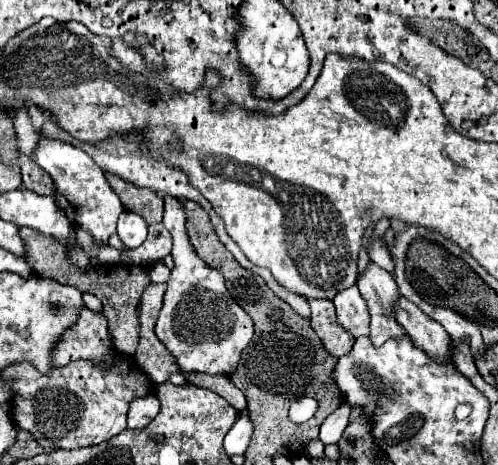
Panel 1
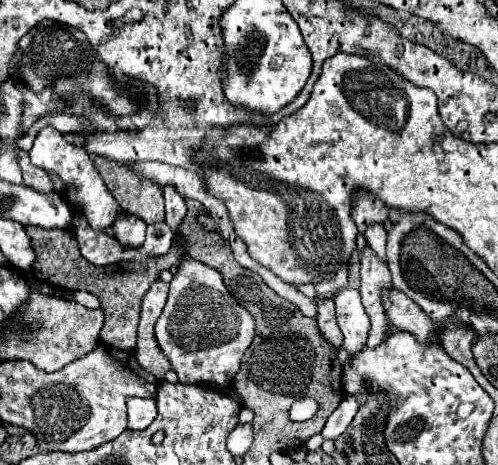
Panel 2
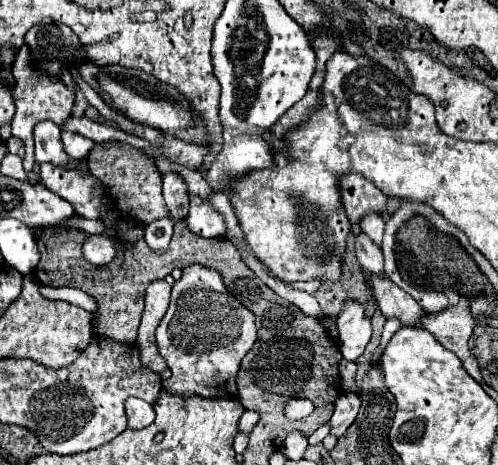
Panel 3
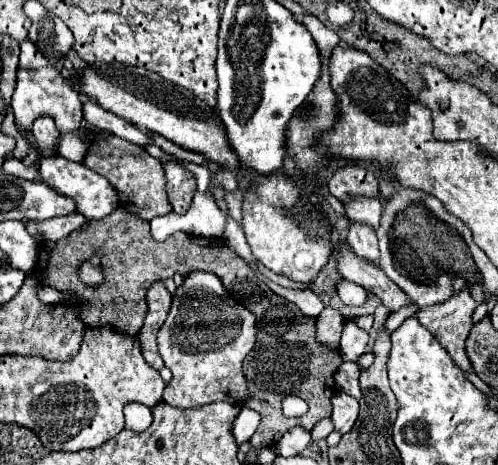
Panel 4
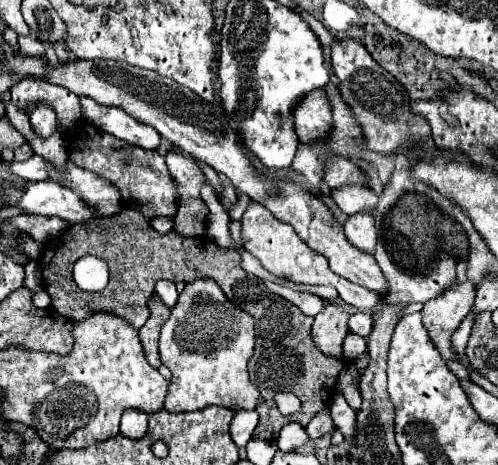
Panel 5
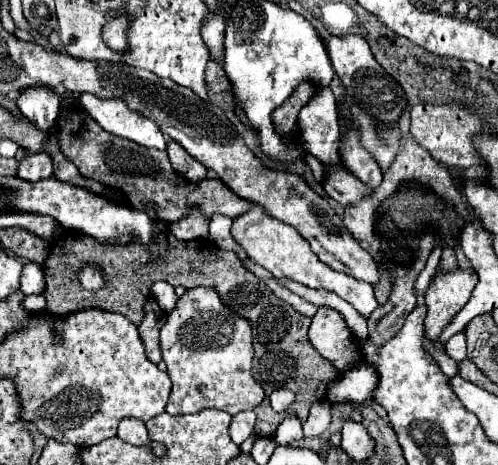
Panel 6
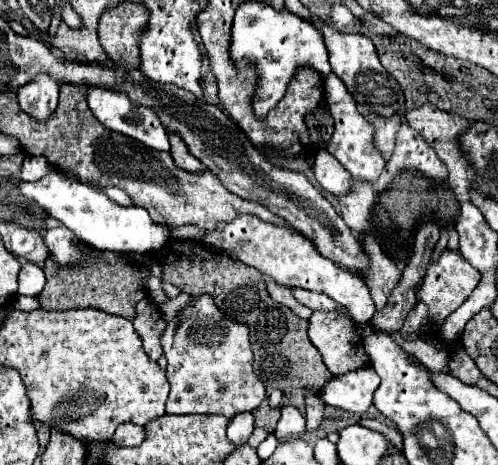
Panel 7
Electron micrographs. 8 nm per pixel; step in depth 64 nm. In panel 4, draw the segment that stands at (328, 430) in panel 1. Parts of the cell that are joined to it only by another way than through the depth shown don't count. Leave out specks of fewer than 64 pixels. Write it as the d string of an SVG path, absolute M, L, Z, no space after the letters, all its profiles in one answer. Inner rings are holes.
M338 392L332 398L332 422L340 434L352 430L358 416L358 402L344 392Z

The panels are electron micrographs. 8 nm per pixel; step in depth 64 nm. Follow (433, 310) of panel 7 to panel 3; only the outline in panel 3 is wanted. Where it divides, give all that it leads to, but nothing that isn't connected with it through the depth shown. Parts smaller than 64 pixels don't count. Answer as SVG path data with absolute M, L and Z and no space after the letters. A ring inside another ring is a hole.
M460 296L460 302L456 306L448 306L436 314L424 314L420 324L428 332L432 332L446 350L454 352L460 358L464 370L472 378L476 378L478 382L482 380L478 362L474 360L474 356L468 350L468 340L470 340L470 334L476 322L470 312L470 302L466 296Z

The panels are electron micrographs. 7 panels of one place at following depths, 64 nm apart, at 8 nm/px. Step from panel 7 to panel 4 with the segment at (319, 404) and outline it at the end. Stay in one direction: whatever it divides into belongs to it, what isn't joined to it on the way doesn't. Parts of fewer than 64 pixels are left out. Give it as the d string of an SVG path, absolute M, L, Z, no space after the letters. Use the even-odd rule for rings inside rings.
M322 418L322 420L318 420L318 422L314 424L314 428L310 430L310 434L312 434L312 440L314 440L314 442L318 442L318 440L326 438L332 430L334 430L332 420L330 420L330 418Z

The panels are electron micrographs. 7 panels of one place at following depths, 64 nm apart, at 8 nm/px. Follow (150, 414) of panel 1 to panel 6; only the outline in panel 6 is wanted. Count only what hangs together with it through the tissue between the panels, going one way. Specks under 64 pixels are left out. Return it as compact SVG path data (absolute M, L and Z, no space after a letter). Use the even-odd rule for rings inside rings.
M124 418L118 426L118 438L128 444L148 444L148 432L146 424L142 424L136 418Z

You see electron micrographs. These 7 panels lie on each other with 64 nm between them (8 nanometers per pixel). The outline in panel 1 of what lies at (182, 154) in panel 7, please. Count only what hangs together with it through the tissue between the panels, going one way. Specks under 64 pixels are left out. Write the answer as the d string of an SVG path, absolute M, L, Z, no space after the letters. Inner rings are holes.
M164 196L164 226L174 238L174 270L170 274L164 306L156 322L156 336L176 358L182 374L204 372L230 376L240 362L242 350L254 336L254 322L228 294L224 276L210 268L194 252L184 228L184 206L174 196Z

